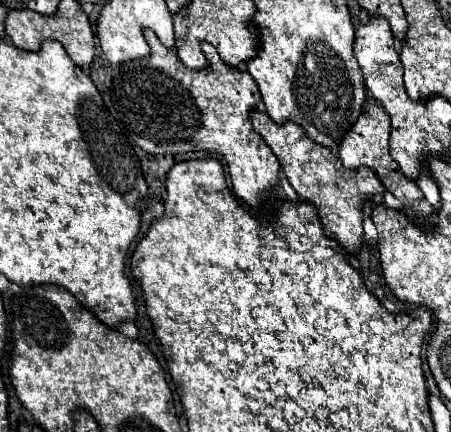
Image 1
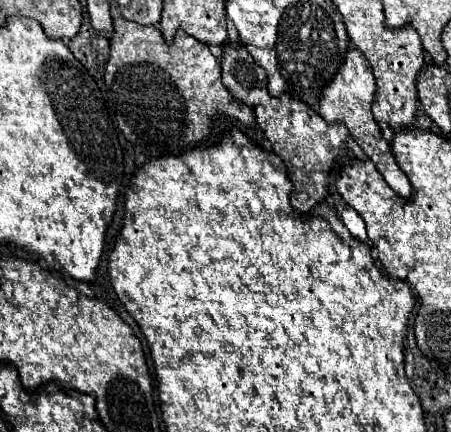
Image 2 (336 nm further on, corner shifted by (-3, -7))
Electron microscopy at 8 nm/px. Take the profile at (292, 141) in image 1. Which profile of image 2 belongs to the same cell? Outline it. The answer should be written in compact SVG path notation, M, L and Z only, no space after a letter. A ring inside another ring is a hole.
M232 39L222 47L222 57L220 57L220 67L222 67L222 83L224 87L244 105L248 105L254 115L256 115L256 123L260 125L260 129L264 131L264 135L268 137L268 141L272 143L274 153L284 161L286 165L286 173L288 179L292 179L294 189L290 191L290 203L292 207L296 207L302 213L308 213L316 203L320 203L326 193L328 193L328 173L330 169L336 165L336 161L348 153L346 149L346 139L348 139L348 129L342 123L326 123L316 111L312 111L312 107L308 107L306 103L298 103L298 99L292 99L290 95L280 95L280 97L272 97L268 93L268 79L266 79L266 71L248 55L246 47L240 43L232 43Z

